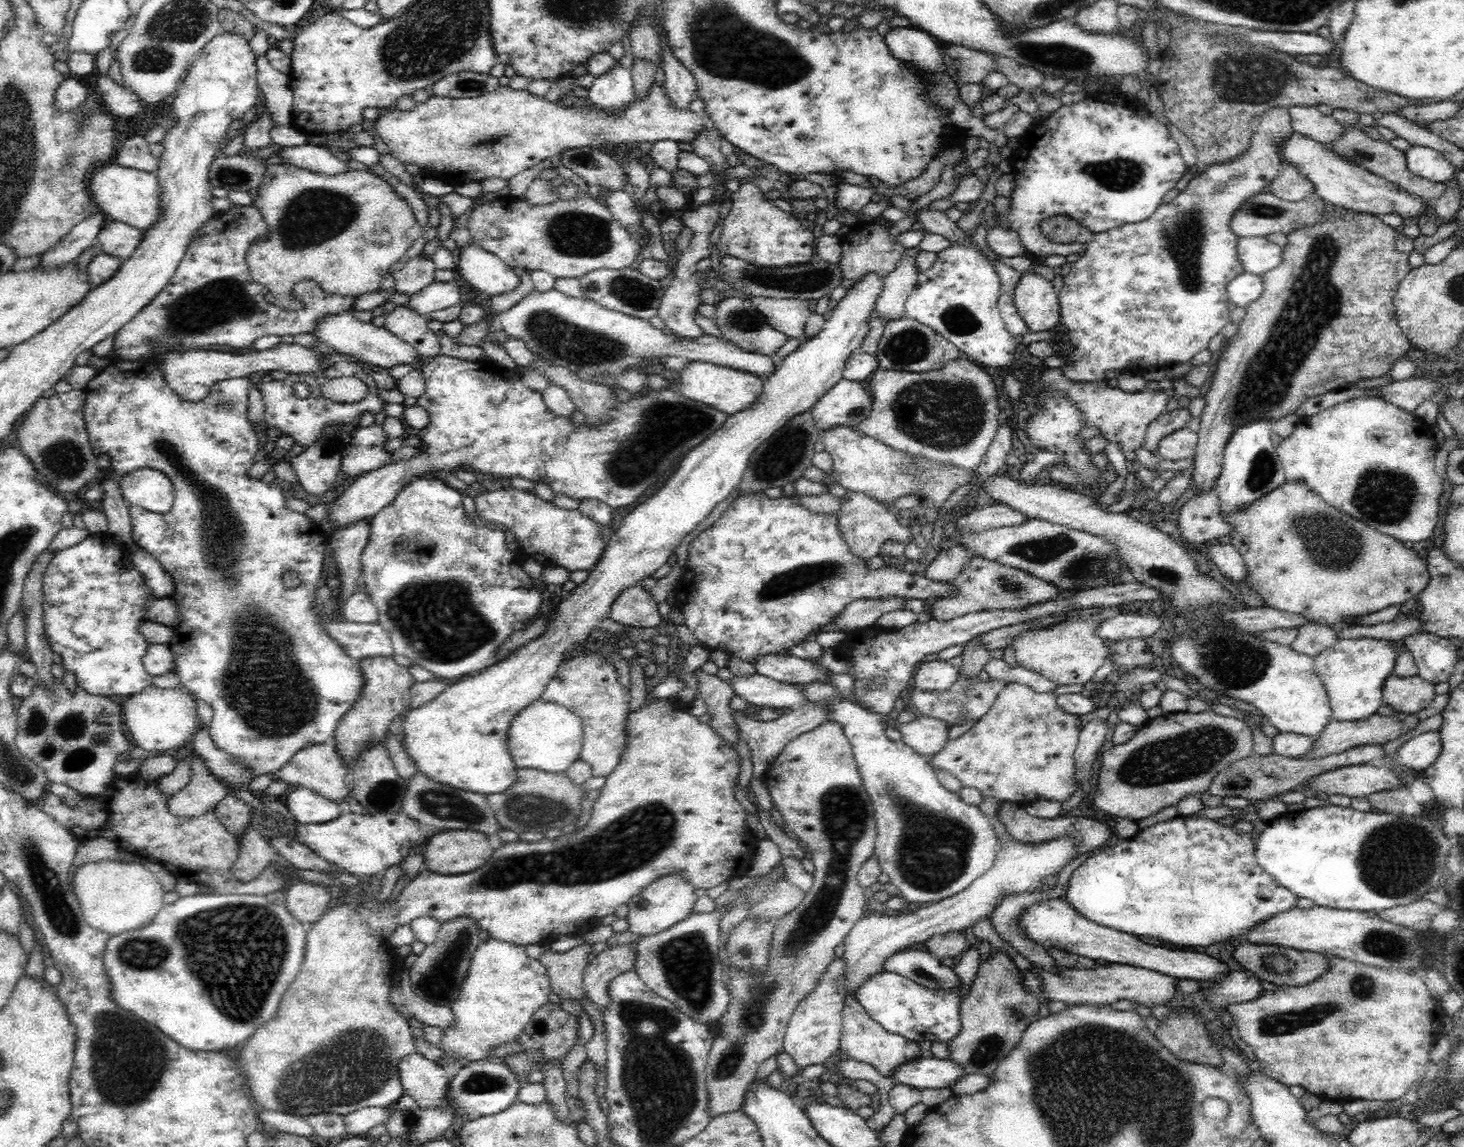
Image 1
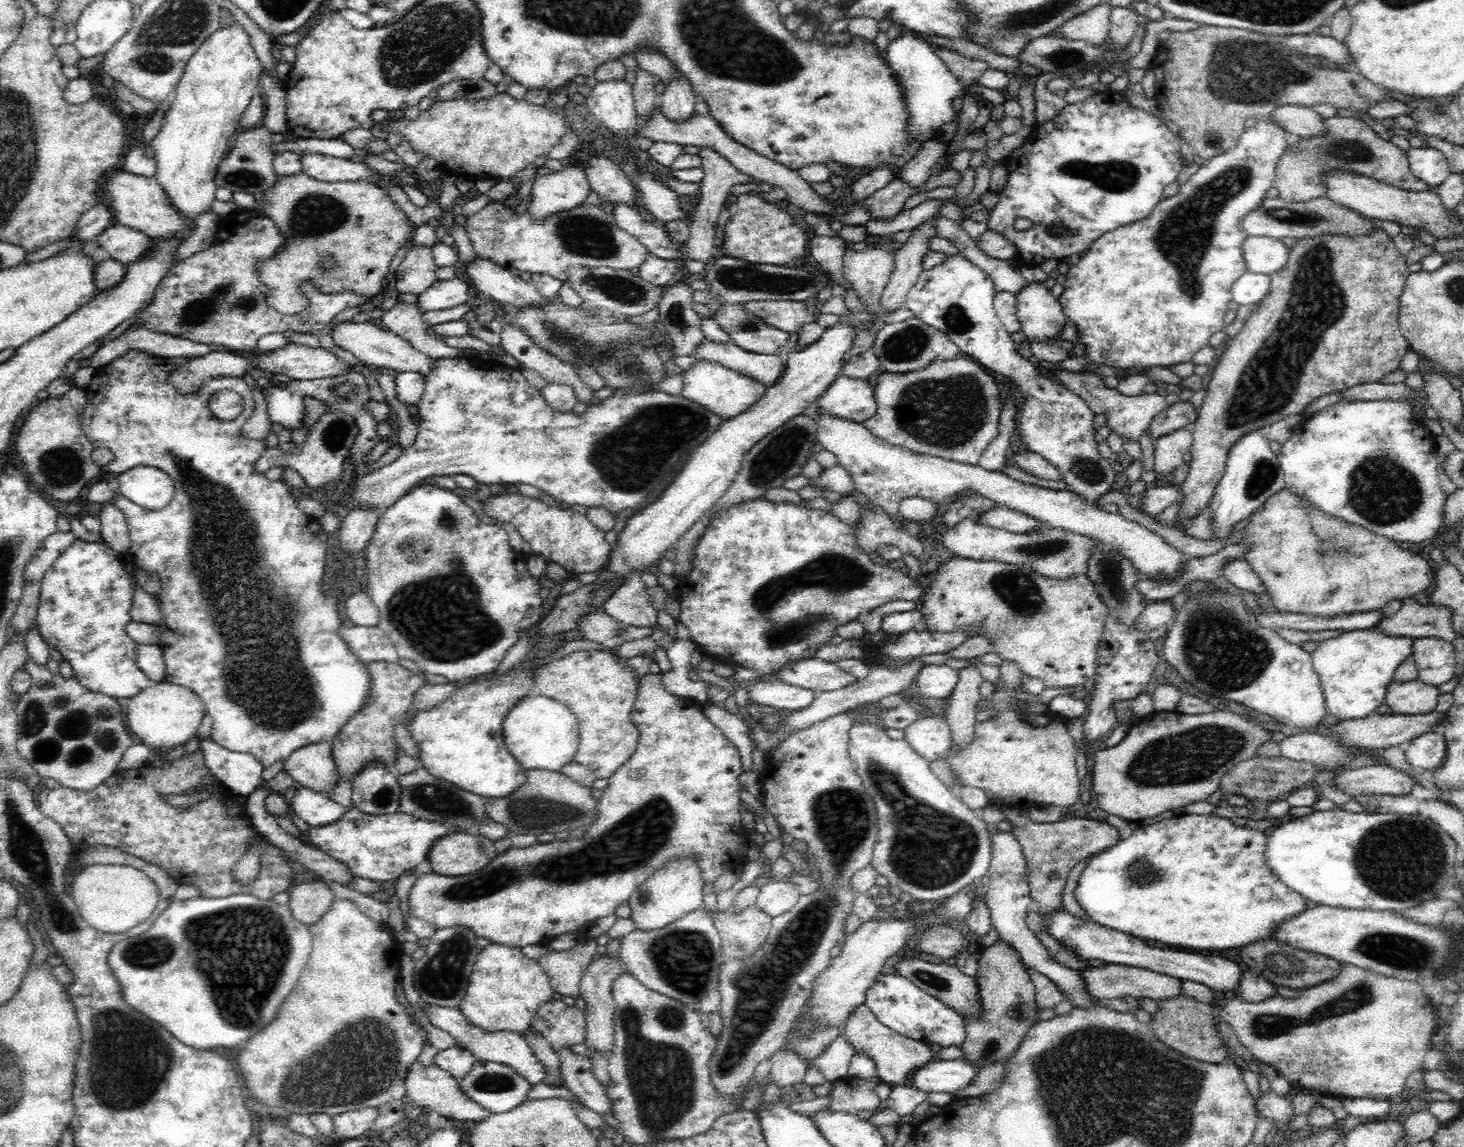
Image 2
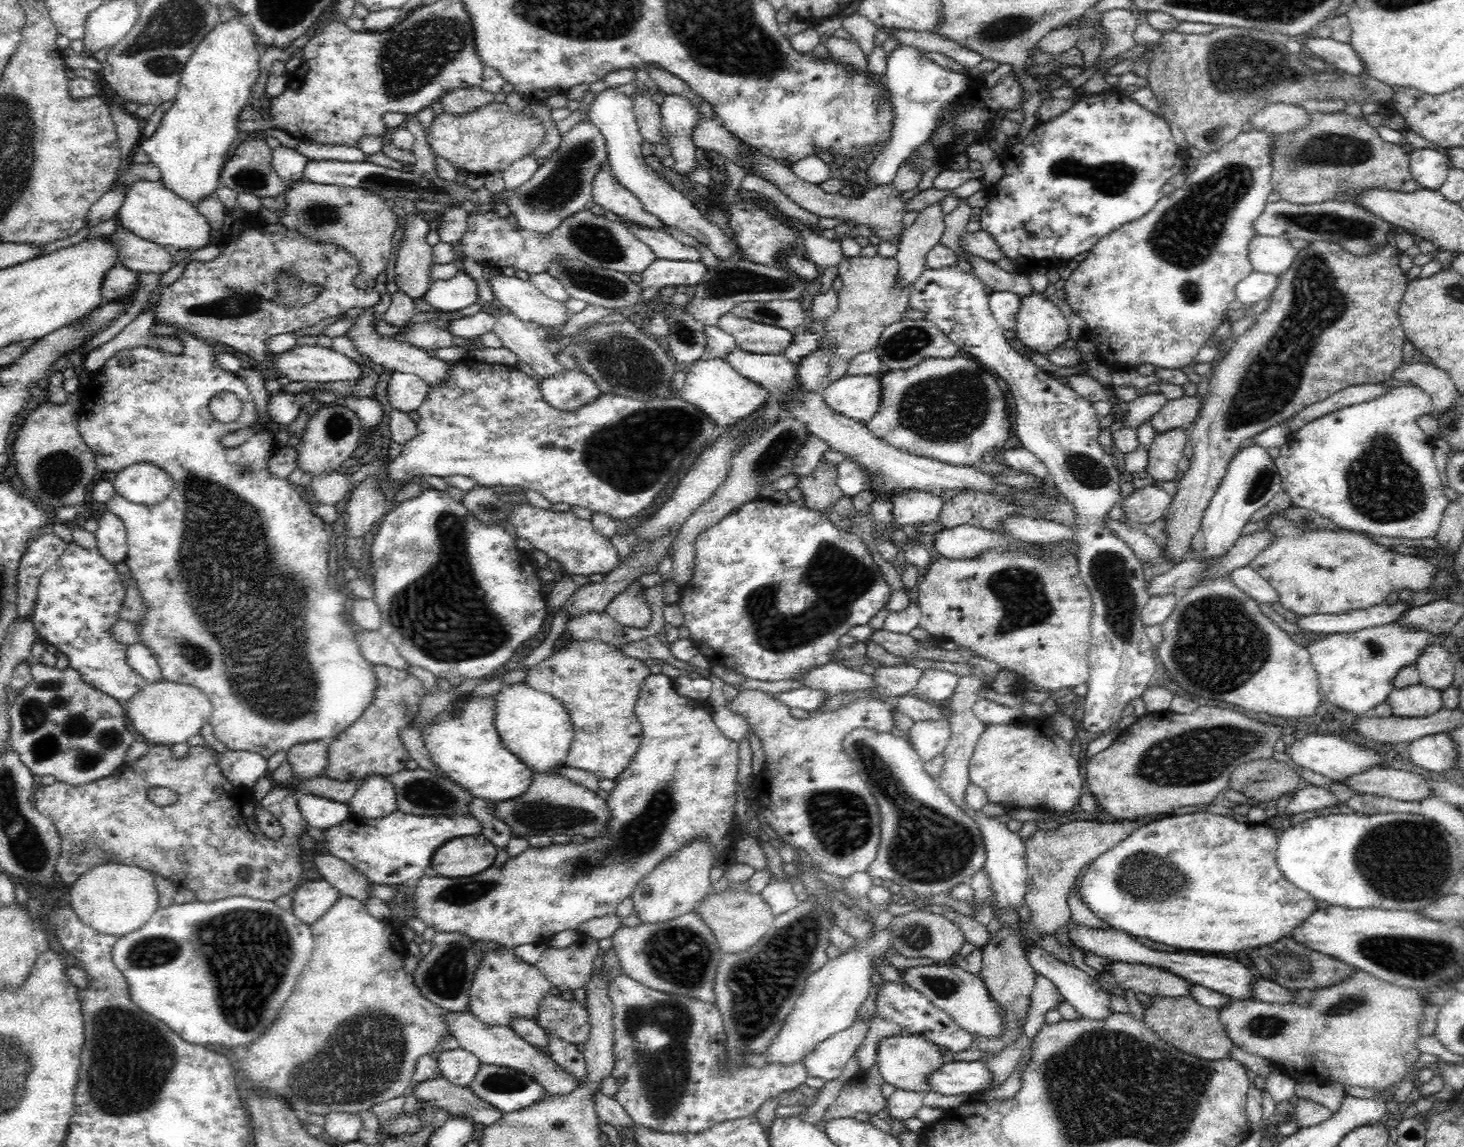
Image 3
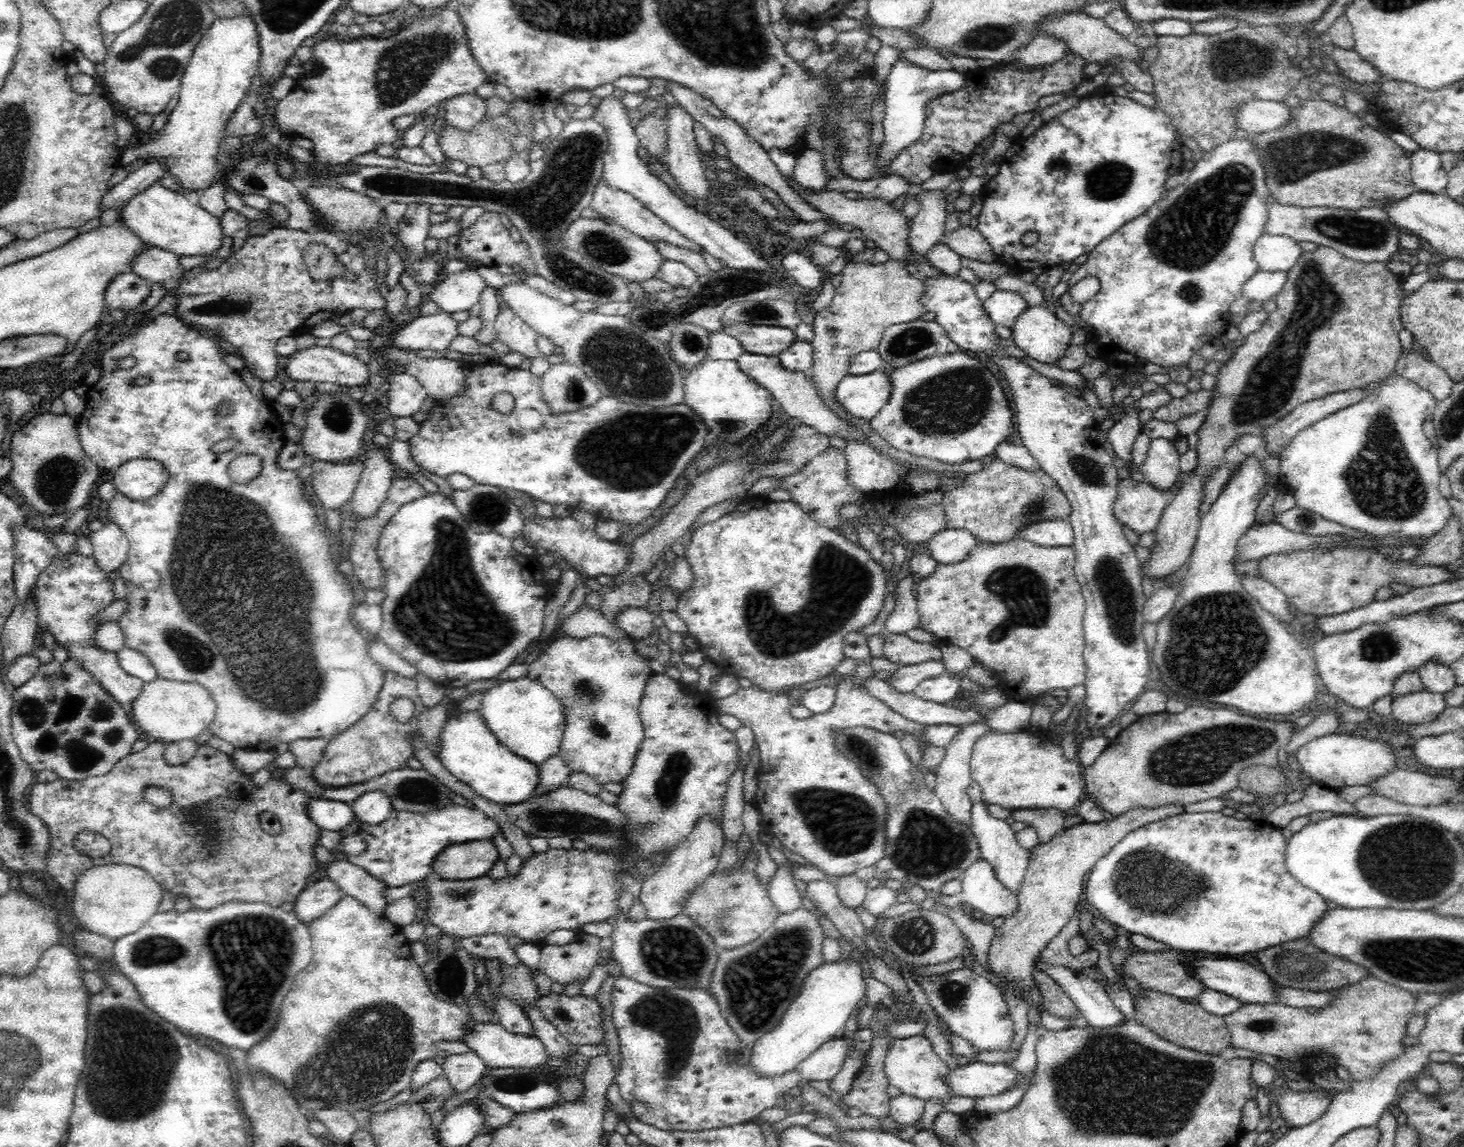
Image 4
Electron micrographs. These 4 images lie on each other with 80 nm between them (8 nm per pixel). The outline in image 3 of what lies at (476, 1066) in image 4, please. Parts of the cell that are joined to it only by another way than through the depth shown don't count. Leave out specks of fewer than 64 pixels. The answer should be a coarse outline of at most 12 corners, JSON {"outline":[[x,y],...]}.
{"outline":[[462,1047],[437,1056],[440,1072],[468,1086],[480,1061]]}

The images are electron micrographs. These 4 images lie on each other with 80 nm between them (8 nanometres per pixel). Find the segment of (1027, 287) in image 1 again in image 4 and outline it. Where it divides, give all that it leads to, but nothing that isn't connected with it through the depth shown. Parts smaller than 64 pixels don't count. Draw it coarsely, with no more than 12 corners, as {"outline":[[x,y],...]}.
{"outline":[[1028,304],[1010,343],[1038,362],[1064,357],[1072,332],[1048,305]]}

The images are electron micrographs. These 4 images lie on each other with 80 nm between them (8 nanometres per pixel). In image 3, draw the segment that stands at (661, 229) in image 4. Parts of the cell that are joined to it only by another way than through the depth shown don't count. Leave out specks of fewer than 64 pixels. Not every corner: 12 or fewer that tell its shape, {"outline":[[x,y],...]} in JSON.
{"outline":[[607,161],[592,180],[596,210],[620,219],[664,229],[644,210],[633,192],[622,186]]}

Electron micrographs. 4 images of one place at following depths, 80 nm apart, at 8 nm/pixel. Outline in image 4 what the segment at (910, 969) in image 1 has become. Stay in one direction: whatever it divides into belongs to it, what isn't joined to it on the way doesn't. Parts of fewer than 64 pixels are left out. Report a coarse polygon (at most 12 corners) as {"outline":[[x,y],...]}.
{"outline":[[968,968],[911,972],[930,1006],[976,1050],[1006,1050],[1004,997]]}

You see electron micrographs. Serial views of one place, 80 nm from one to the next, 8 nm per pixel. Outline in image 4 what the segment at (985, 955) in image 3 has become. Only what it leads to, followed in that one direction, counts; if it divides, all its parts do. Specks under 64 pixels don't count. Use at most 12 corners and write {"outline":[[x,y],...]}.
{"outline":[[1129,810],[1028,850],[988,970],[1028,1000],[1035,960],[1075,915],[1089,870],[1126,835],[1183,813]]}

